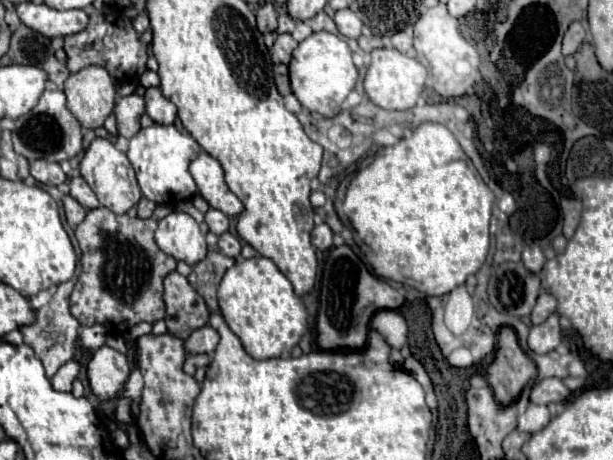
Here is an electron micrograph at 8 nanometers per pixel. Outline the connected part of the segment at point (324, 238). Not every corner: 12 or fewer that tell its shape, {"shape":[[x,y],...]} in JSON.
{"shape":[[326,223],[312,229],[312,245],[320,251],[332,247],[332,229]]}

